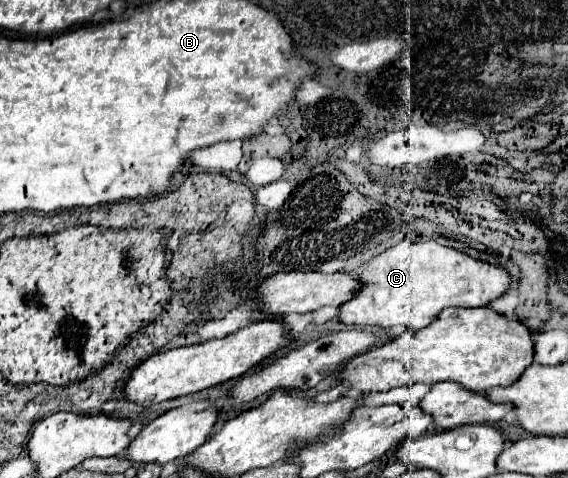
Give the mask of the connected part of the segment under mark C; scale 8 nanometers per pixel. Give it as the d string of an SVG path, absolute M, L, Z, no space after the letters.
M433 240L429 242L401 242L383 254L375 256L373 260L367 262L367 268L359 274L359 280L363 282L361 290L341 306L341 322L345 324L369 324L369 326L383 326L383 328L393 328L393 326L409 326L413 330L429 326L435 318L437 312L449 308L449 306L487 306L491 300L497 300L503 296L509 286L511 286L511 274L495 264L477 260L461 250L441 246Z

